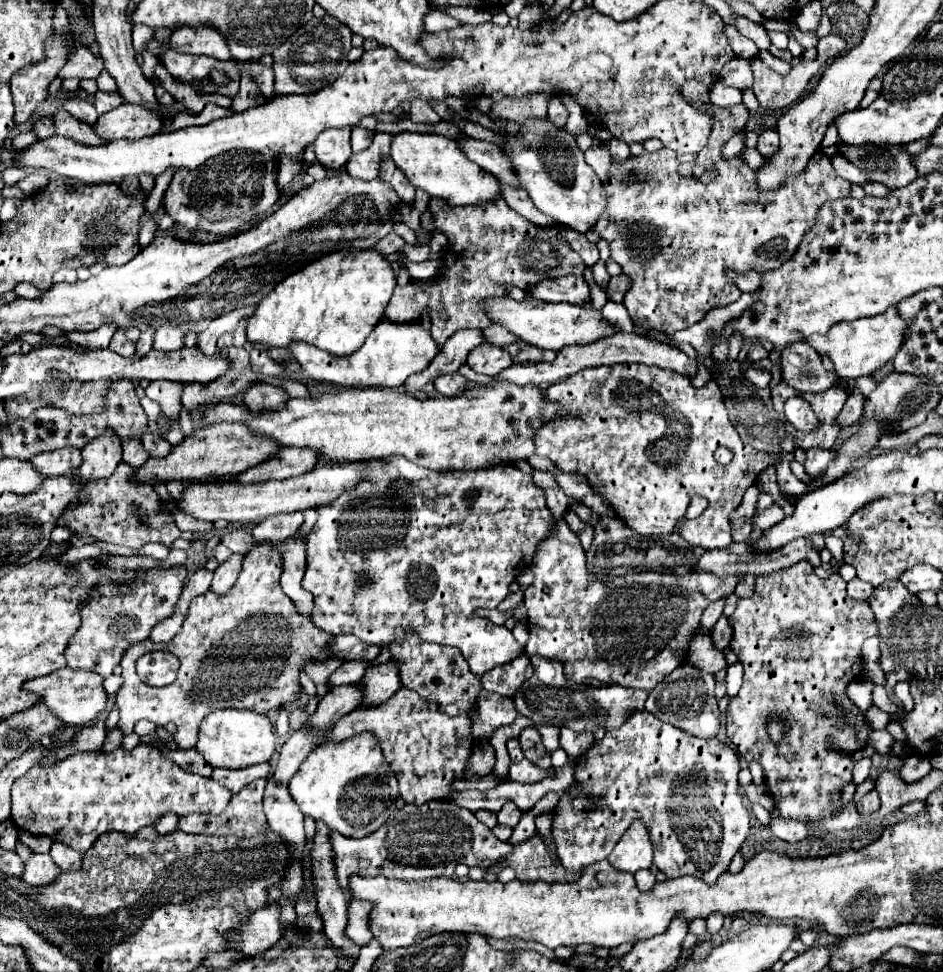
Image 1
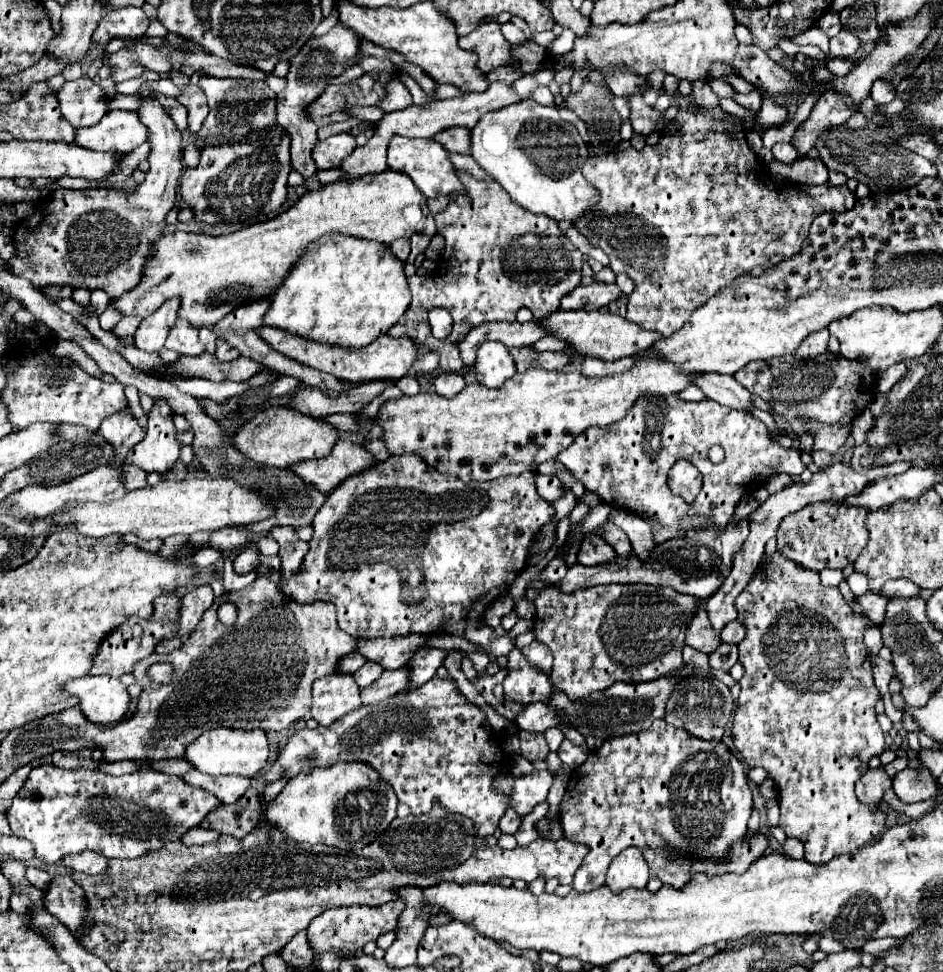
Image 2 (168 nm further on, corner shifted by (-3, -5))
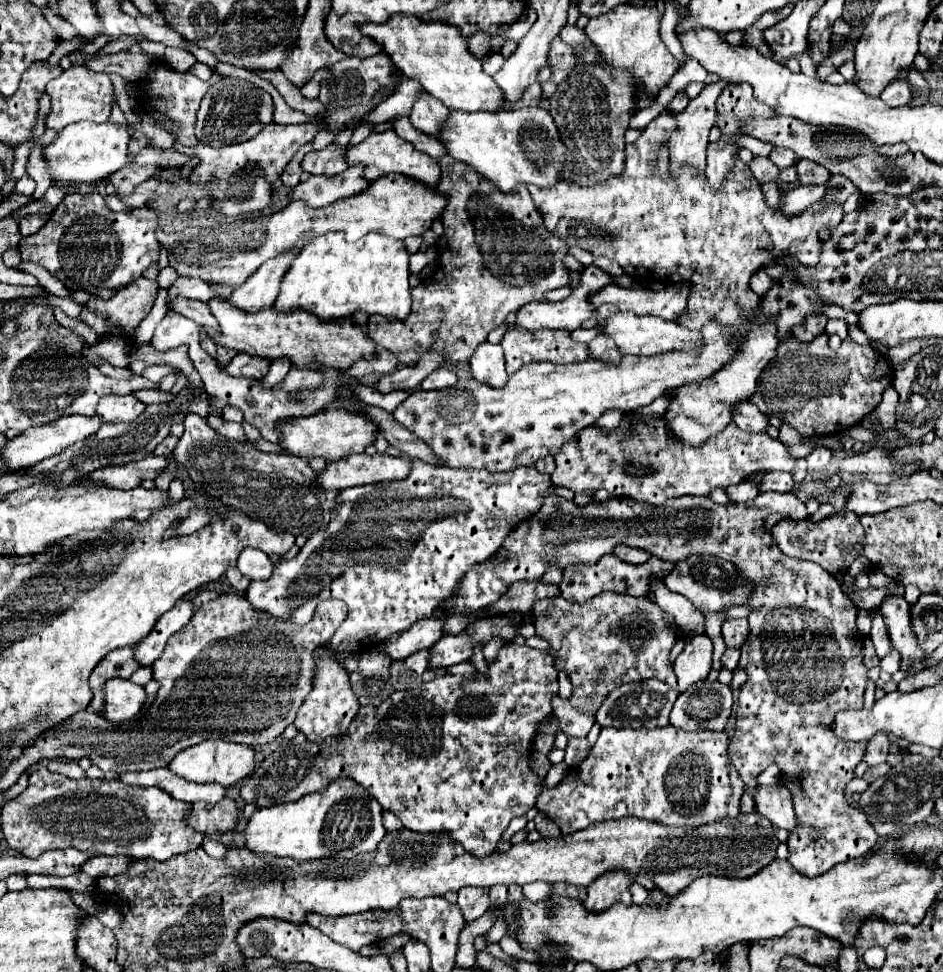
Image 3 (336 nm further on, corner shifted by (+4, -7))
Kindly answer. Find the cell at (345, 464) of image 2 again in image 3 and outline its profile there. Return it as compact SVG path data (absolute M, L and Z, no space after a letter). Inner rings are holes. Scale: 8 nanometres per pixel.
M384 453L374 455L350 455L340 461L332 461L318 473L322 489L340 491L356 485L404 479L410 471L410 457L390 457Z

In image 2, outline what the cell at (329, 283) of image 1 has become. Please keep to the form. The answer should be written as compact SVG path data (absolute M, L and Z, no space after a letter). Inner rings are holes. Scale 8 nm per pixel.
M343 235L321 237L307 247L307 255L303 255L295 263L285 281L277 287L273 303L265 315L265 325L319 343L353 347L353 349L365 347L379 335L387 333L401 319L401 315L407 311L411 303L411 291L403 267L405 263L391 253L391 247L387 243L343 237Z

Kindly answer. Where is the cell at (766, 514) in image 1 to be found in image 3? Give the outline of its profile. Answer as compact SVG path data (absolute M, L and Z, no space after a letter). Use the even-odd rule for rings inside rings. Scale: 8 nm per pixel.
M848 511L836 513L834 517L826 517L820 523L814 523L808 519L804 519L804 521L788 521L788 519L780 521L772 527L772 537L782 553L786 553L790 557L814 561L814 563L822 565L828 573L832 573L834 577L844 573L864 547L864 529L862 529L856 513L848 513Z

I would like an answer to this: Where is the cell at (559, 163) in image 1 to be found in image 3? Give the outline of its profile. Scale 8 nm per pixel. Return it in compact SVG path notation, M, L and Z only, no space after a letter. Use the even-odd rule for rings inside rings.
M522 107L496 113L450 111L440 139L454 159L470 165L504 193L512 193L520 183L536 187L556 185L560 181L556 173L564 169L568 157L566 145L560 141L560 131L544 107Z

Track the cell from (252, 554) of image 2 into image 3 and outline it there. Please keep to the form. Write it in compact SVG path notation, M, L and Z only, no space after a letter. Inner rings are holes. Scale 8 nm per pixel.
M248 547L240 553L236 567L248 579L268 579L272 575L270 557L264 551L254 549L254 547Z

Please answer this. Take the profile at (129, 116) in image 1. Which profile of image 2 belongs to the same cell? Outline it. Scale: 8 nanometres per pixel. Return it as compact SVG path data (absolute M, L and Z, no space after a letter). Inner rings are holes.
M109 111L97 125L81 127L75 131L75 143L79 147L91 151L115 151L117 155L127 155L145 141L147 141L147 127L139 121L139 115L135 111Z

